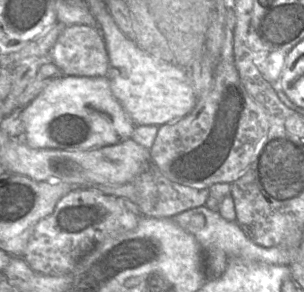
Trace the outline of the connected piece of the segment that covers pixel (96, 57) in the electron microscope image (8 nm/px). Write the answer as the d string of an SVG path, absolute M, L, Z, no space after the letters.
M83 24L65 27L47 59L52 61L64 76L101 77L109 74L109 58L101 34L96 28Z

